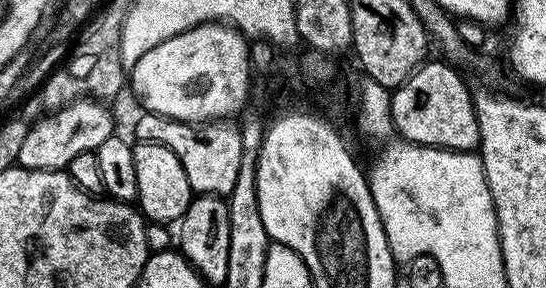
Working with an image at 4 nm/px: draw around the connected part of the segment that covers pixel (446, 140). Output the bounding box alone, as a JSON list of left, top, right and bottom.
[391,61,479,152]

